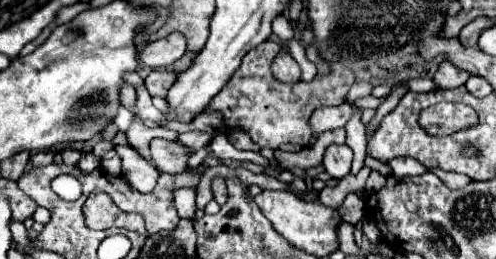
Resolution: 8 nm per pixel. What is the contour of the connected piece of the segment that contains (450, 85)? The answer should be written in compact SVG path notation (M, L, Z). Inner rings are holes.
M444 59L440 65L438 65L438 71L434 73L434 83L438 89L456 89L460 85L466 83L470 75L464 71L464 69L456 69L449 60Z

